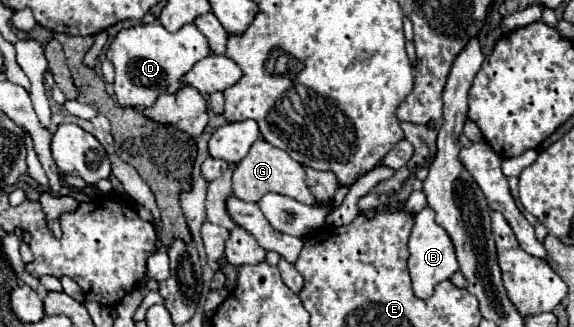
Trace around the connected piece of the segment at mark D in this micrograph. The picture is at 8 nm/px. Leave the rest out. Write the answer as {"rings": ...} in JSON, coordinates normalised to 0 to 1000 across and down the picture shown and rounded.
{"rings":[[[279,67],[213,86],[185,159],[202,220],[199,287],[206,318],[237,330],[265,324],[279,287],[317,269],[314,239],[362,165],[362,122],[355,122],[355,104],[338,73],[324,73],[310,98],[293,98]]]}

